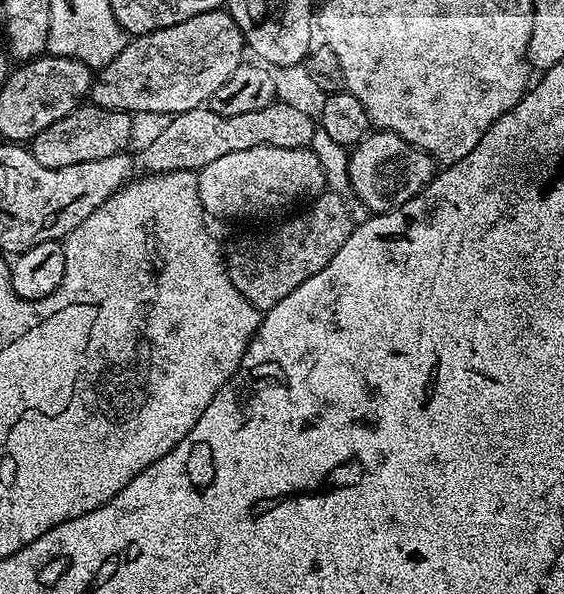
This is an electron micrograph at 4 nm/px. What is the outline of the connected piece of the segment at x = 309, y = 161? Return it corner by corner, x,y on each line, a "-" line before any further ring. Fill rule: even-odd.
264,144
251,150
235,150
235,154
223,154
223,158
207,162
207,166
197,172
201,205
210,217
237,220
240,216
259,216
285,208
295,200
312,201
327,188
325,168
313,151
312,147
284,148

